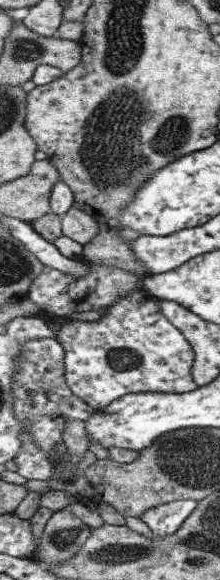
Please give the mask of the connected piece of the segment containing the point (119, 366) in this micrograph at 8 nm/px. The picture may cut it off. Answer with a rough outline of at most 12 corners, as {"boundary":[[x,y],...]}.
{"boundary":[[144,286],[54,331],[72,393],[196,390],[194,350]]}

